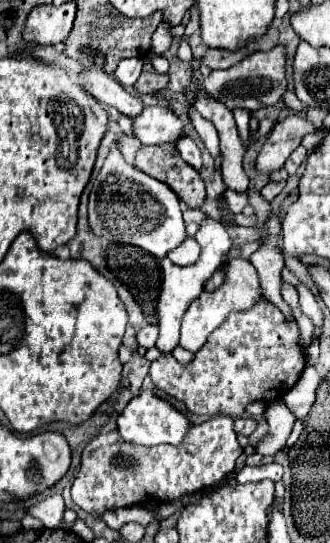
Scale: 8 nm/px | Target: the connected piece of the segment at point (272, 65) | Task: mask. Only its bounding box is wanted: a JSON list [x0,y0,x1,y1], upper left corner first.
[184,44,286,112]

